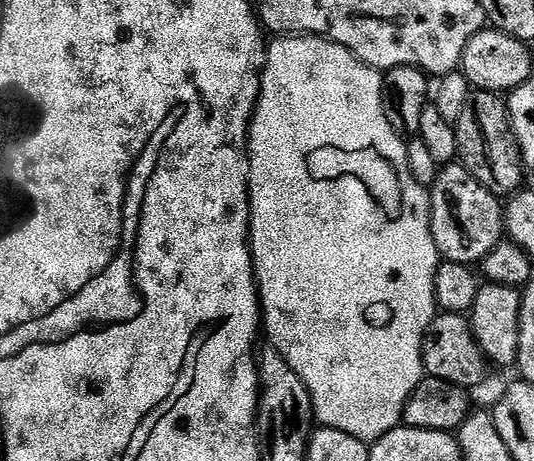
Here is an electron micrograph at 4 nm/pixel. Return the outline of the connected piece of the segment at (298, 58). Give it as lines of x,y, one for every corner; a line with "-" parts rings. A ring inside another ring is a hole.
277,36
268,43
265,52
265,68
261,72
261,95
257,98
257,109
253,112
253,120
249,124
249,244
253,251
253,275
257,280
257,292
263,315
263,334
266,334
268,345
275,347
291,364
291,368
303,380
309,389
309,399
313,402
313,417
326,430
342,430
347,436
355,436
366,444
378,442
388,430
396,430
402,421
407,400
413,394
423,377
421,364
421,341
425,339
425,330
433,323
439,313
437,297
435,296
435,276
439,265
439,255
435,248
435,240
429,225
431,224
431,194
424,186
420,186
411,176
407,162
407,142
402,135
391,128
385,115
385,95
383,93
383,78
372,66
366,66
359,61
347,48
335,44
330,38
320,36

